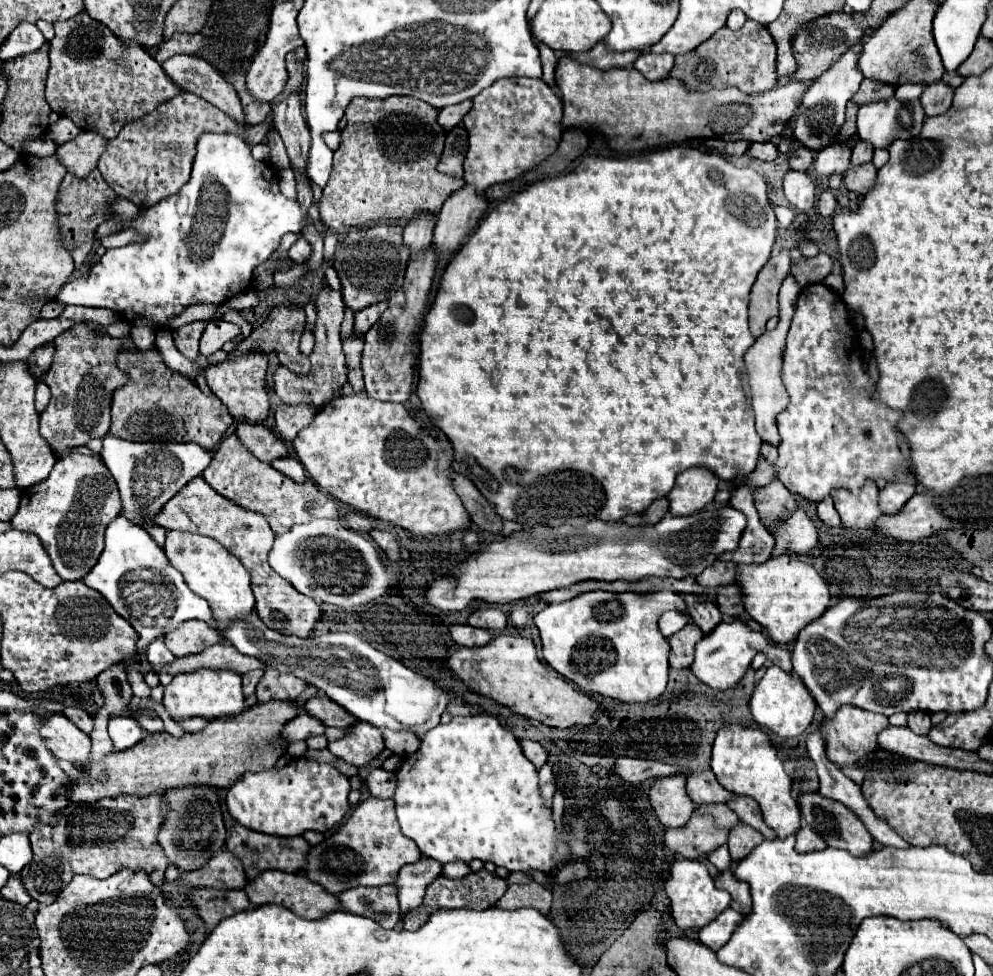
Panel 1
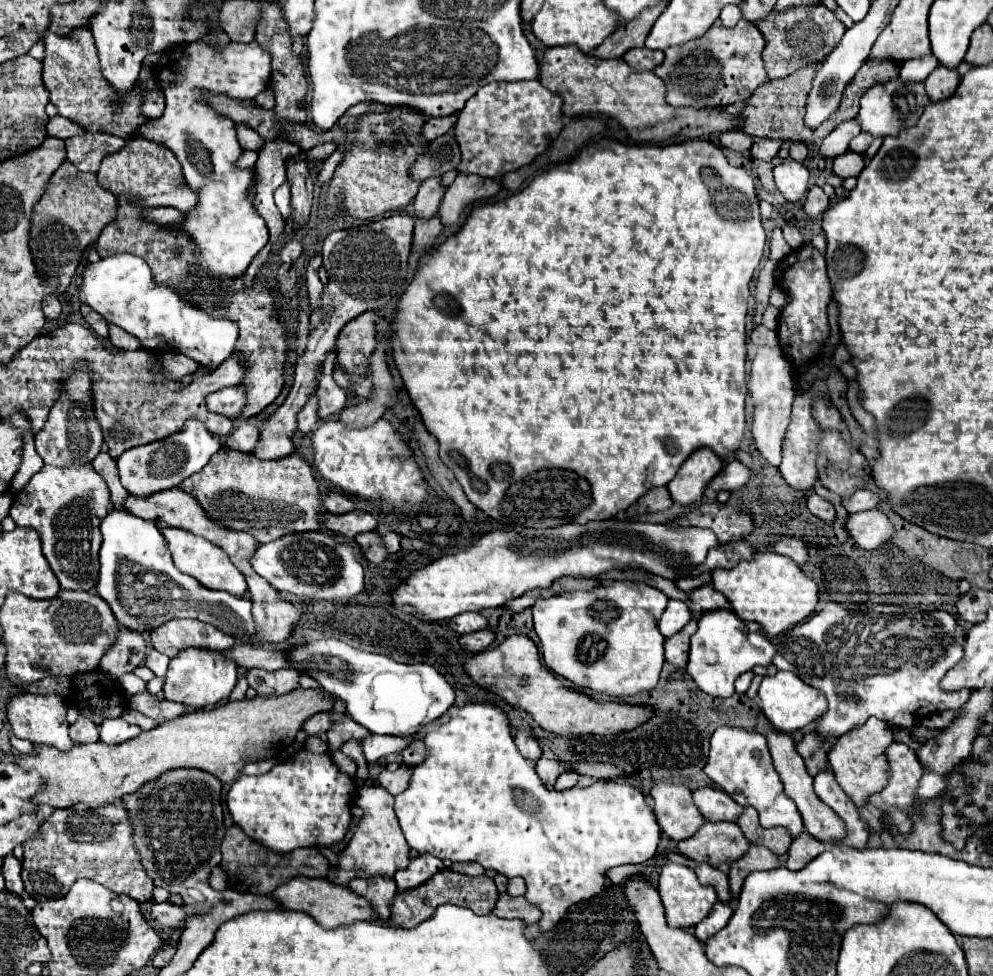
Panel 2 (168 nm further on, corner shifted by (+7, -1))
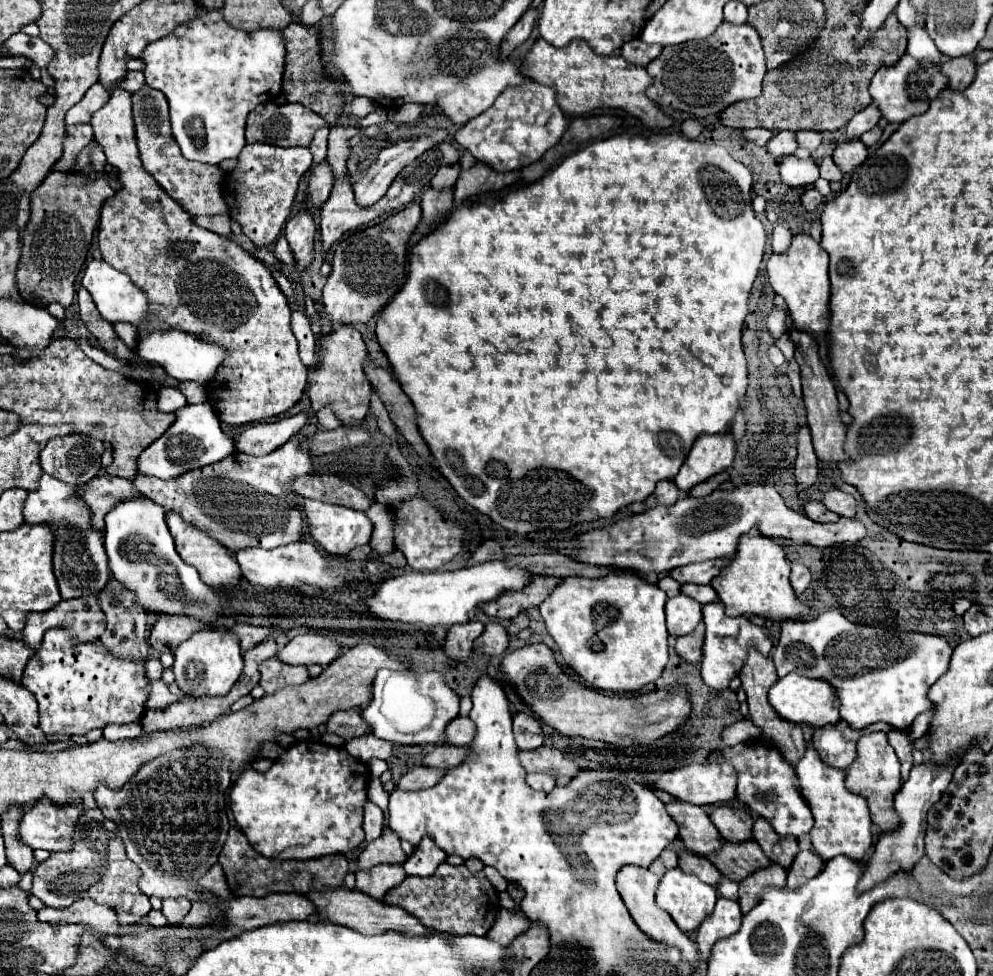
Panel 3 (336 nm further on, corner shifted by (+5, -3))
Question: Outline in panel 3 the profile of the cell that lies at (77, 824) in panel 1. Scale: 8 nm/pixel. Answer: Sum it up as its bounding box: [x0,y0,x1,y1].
[32,810,150,924]

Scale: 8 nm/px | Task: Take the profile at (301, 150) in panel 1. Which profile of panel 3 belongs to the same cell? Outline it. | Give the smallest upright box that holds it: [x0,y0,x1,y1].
[284,212,314,272]

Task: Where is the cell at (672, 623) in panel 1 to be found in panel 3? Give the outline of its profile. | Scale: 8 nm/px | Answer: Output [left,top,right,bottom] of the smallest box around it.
[666,594,702,636]

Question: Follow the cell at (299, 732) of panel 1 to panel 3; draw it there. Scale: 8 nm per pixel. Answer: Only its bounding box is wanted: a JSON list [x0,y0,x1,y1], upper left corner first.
[324,708,370,740]

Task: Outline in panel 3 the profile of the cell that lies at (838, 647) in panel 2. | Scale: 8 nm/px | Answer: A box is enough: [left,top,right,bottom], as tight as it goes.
[770,610,952,730]

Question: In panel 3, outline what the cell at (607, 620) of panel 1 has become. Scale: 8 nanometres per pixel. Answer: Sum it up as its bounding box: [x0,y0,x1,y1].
[540,572,668,694]

